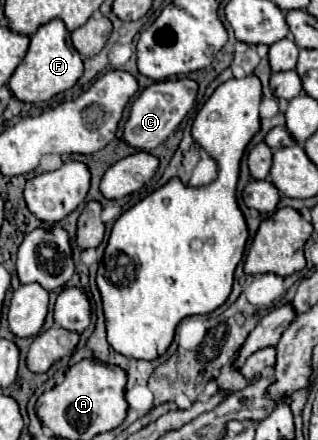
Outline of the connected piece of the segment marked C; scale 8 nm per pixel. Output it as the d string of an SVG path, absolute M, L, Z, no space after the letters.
M180 78L180 80L166 80L166 82L154 82L150 84L132 104L128 122L124 126L124 140L128 146L136 150L152 150L158 144L162 144L184 120L184 116L190 112L194 106L198 92L198 84L190 78Z

